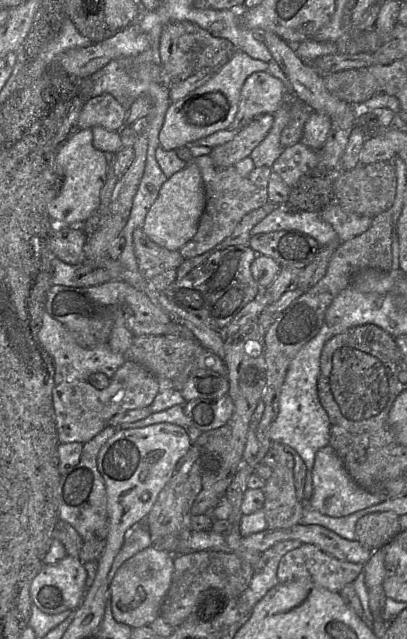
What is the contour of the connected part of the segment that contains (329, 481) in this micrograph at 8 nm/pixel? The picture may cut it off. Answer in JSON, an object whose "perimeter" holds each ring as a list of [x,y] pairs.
{"perimeter":[[[327,445],[319,449],[315,455],[312,469],[313,493],[308,500],[310,508],[330,517],[344,517],[383,501],[380,496],[360,487],[348,474],[345,466],[335,450]]]}

